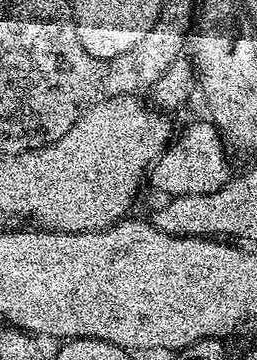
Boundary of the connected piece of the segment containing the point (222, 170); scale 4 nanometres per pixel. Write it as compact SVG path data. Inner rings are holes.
M203 119L188 126L166 146L165 152L151 166L148 183L168 197L192 194L210 194L229 181L226 143L212 121Z

